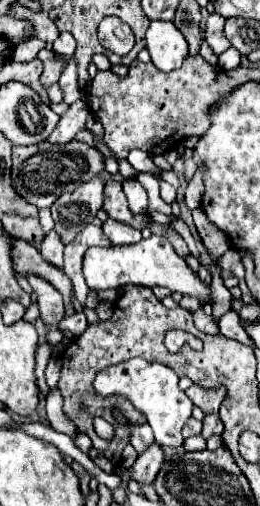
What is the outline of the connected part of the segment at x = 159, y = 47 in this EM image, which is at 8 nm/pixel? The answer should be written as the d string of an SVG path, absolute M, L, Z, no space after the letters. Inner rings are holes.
M151 22L147 30L147 50L151 54L153 64L161 72L171 72L181 68L183 60L187 58L187 44L181 32L175 28L173 22Z

